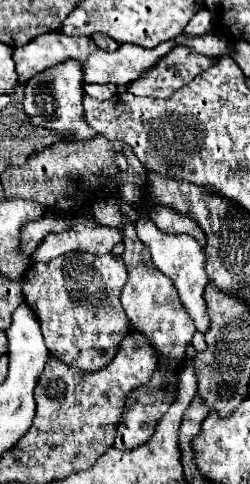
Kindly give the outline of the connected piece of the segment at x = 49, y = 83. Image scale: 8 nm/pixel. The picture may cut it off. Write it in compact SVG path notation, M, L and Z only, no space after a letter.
M64 62L56 64L56 68L48 68L48 72L42 72L40 76L34 76L26 84L26 98L24 98L24 112L28 116L28 122L32 126L48 128L56 134L64 134L70 140L86 140L92 138L96 132L86 124L84 120L84 108L82 108L82 76L80 76L80 64L76 62Z

